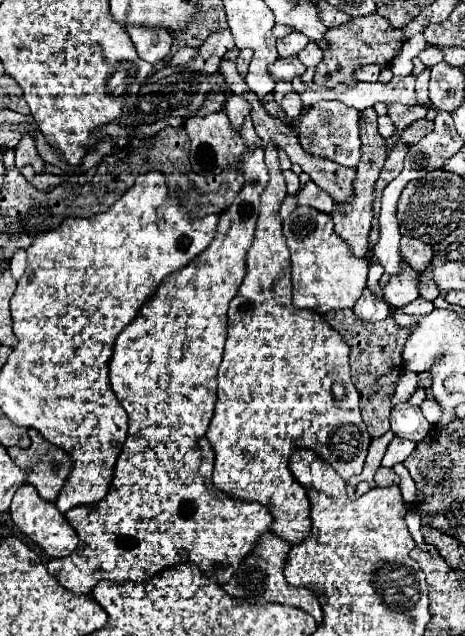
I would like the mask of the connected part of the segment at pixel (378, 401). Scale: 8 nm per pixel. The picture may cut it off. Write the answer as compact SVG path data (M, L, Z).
M333 310L325 314L331 328L335 328L351 348L351 380L361 396L361 416L367 424L371 438L379 438L389 430L389 412L391 412L391 394L395 390L397 378L403 372L403 344L405 330L401 330L391 316L381 322L365 322L355 316L353 310Z

